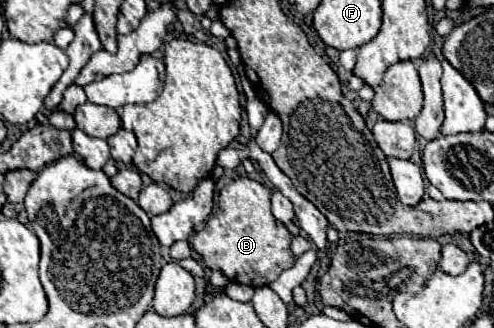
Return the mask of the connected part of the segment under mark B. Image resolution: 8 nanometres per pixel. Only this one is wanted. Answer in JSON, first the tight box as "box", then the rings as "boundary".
{"box":[191,178,295,286],"boundary":[[[237,178],[219,190],[219,212],[211,214],[205,228],[191,238],[191,246],[201,254],[209,270],[223,272],[231,282],[247,286],[267,286],[295,264],[289,248],[289,230],[271,214],[271,188],[251,178]]]}

